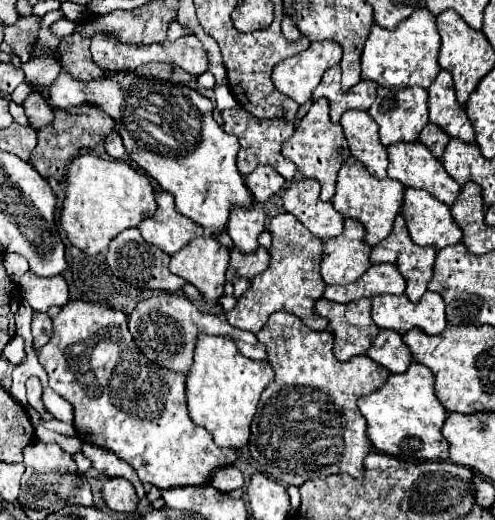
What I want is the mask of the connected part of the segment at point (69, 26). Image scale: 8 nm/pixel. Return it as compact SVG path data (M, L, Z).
M63 17L63 19L59 19L57 23L53 23L51 33L57 35L57 37L67 37L67 35L71 35L75 29L77 29L77 23L73 23L73 21L69 21L69 19Z

